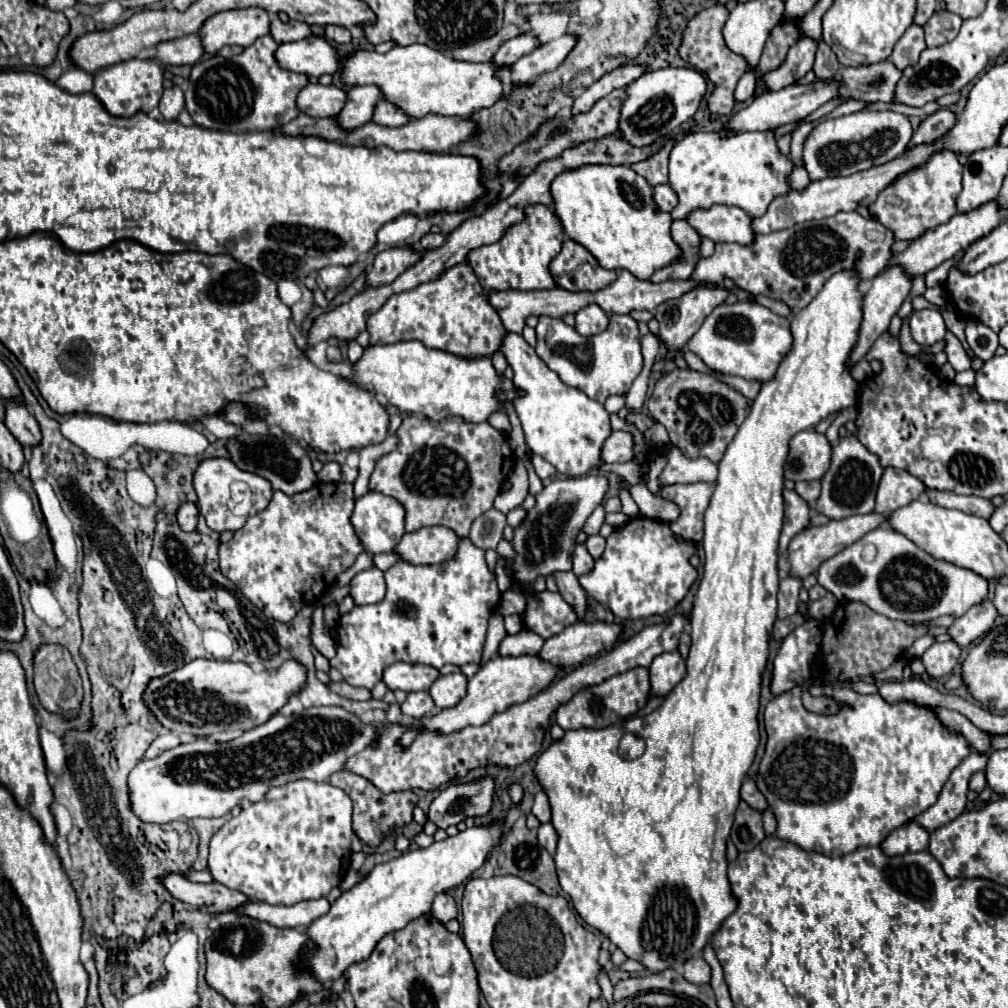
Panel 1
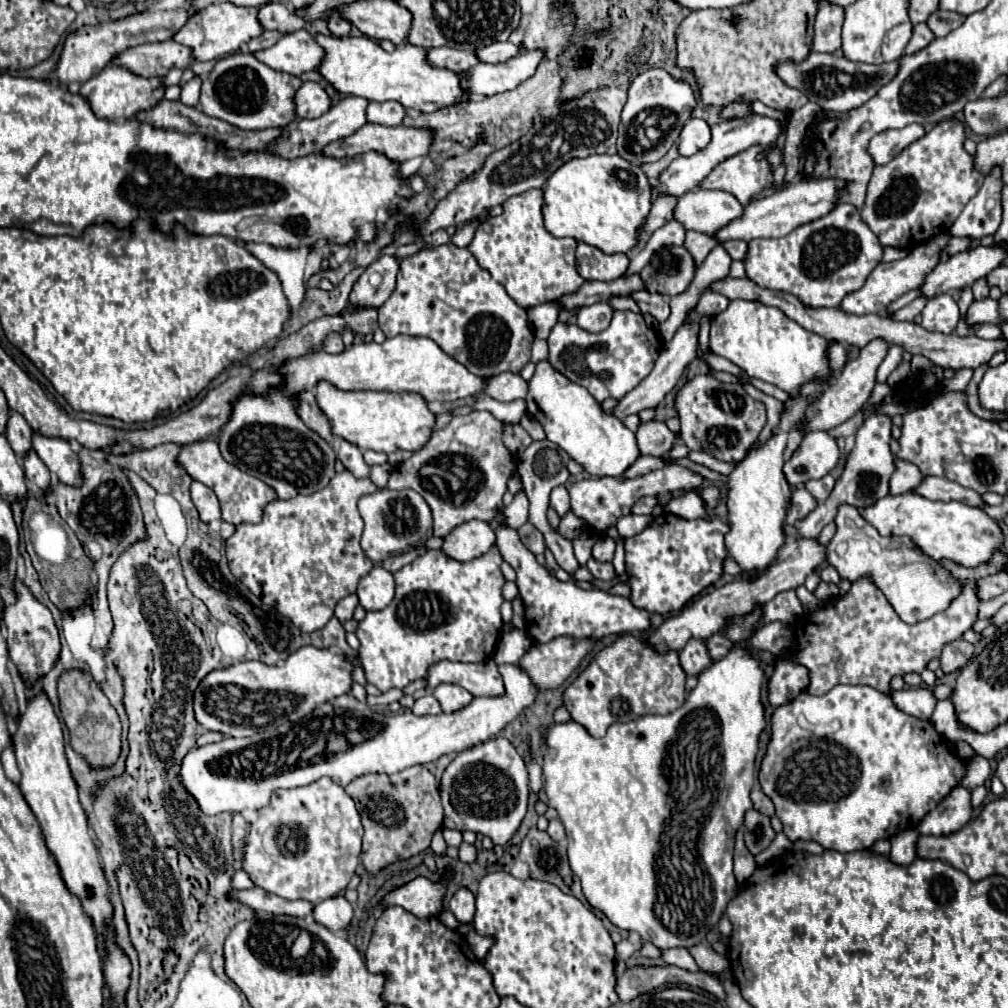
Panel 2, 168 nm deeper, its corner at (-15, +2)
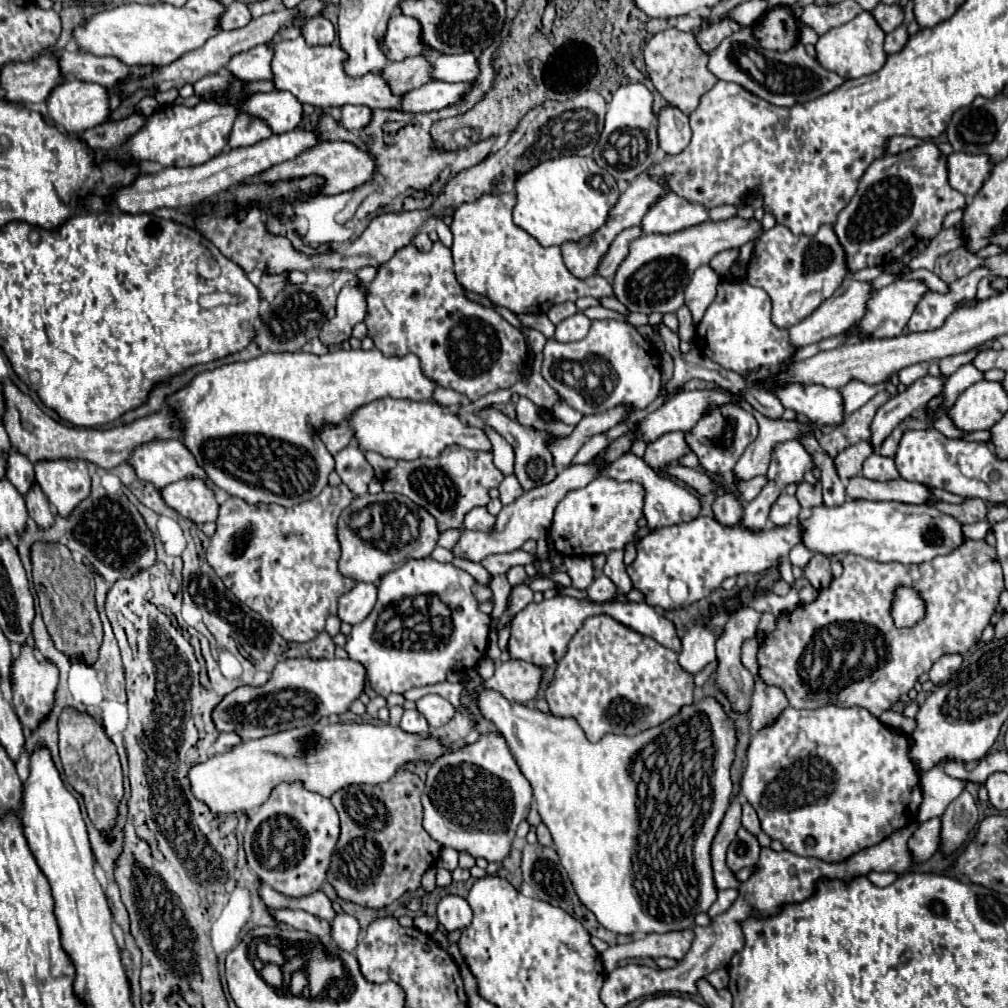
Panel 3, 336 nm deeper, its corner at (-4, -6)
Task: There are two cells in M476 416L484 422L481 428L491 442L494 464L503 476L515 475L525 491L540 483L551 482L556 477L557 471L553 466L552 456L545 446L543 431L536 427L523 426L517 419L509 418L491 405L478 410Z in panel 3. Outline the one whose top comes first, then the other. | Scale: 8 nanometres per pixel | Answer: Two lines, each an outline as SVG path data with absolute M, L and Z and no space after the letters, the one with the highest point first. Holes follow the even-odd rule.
M486 406L476 412L476 416L484 422L484 425L496 430L497 434L504 437L512 445L515 453L514 475L520 481L522 489L530 490L540 483L551 482L556 477L557 471L553 466L552 456L545 446L545 433L536 427L523 426L515 418L509 418L493 406Z
M483 425L481 428L484 429L491 442L493 461L496 468L505 477L514 475L515 453L512 445L489 426Z

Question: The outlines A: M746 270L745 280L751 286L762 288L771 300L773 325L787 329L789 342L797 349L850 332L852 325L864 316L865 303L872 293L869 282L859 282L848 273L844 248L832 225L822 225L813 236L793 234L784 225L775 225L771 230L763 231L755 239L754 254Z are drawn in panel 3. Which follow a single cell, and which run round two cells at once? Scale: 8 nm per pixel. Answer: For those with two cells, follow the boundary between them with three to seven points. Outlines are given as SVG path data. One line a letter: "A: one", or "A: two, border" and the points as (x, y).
A: two, border (848, 274), (841, 280), (834, 291), (806, 317), (787, 329)

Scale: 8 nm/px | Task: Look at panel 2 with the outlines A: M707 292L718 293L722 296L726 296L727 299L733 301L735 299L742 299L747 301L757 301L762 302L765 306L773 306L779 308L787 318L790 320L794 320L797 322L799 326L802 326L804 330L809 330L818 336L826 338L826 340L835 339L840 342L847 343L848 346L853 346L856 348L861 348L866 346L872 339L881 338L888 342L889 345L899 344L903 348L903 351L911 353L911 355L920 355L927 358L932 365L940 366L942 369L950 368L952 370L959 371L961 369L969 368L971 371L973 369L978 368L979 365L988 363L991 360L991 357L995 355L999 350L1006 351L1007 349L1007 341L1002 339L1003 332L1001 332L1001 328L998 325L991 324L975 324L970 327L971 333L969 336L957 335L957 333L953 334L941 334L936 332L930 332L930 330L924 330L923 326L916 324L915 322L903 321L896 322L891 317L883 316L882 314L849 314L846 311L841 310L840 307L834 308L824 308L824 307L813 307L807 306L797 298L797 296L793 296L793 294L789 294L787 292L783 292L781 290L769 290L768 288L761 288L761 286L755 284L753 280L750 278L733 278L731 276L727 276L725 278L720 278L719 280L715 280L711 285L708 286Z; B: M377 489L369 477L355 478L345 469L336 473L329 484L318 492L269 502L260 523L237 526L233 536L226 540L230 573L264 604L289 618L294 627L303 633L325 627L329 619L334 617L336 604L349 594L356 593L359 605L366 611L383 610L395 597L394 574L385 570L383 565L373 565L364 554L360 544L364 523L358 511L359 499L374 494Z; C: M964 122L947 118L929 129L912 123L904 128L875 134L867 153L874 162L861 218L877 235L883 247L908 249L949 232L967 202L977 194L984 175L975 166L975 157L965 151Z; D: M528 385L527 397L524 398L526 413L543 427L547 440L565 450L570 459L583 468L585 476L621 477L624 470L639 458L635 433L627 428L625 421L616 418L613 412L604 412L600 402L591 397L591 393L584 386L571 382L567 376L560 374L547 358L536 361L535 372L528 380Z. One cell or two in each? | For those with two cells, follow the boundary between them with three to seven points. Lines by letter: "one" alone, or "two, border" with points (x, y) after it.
A: two, border (971, 333), (984, 339), (1001, 339)
B: two, border (373, 565), (357, 582), (356, 592)
C: two, border (927, 129), (923, 135), (907, 145), (887, 163), (884, 165), (874, 165)
D: one

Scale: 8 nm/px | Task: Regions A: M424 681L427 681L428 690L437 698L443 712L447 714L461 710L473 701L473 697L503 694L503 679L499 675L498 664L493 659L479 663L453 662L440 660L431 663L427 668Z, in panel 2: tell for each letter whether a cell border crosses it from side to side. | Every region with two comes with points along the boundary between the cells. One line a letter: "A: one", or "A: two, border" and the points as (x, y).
A: two, border (432, 691), (437, 685), (449, 682), (460, 685), (473, 696)

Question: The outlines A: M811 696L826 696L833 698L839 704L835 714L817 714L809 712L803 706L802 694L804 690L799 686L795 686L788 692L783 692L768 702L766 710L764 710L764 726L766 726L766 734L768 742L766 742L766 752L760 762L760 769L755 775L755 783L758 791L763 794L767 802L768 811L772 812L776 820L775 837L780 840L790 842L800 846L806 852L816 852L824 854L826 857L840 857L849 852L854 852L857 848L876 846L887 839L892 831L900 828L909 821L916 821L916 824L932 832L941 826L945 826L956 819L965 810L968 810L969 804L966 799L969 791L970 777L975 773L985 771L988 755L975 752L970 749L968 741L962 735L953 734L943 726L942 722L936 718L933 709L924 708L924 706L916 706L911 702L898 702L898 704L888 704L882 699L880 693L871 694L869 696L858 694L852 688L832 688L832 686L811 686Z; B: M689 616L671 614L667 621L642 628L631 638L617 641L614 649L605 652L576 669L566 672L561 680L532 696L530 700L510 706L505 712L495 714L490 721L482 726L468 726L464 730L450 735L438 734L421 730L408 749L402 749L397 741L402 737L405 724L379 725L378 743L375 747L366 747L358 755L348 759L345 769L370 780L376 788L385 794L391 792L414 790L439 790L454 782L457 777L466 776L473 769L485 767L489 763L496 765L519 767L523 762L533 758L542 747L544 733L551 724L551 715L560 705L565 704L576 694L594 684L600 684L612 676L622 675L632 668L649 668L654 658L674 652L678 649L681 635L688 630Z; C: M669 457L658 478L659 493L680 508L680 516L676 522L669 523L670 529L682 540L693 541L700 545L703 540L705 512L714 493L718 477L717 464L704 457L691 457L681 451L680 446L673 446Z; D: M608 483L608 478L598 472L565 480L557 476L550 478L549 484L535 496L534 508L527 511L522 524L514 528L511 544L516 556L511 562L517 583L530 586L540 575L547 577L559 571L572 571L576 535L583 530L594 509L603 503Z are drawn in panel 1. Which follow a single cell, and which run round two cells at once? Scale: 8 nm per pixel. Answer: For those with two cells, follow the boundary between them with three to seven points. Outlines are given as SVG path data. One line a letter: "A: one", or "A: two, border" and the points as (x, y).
A: two, border (971, 750), (951, 771), (931, 806), (926, 807), (913, 820)
B: one
C: two, border (714, 483), (674, 483), (660, 489)
D: one

